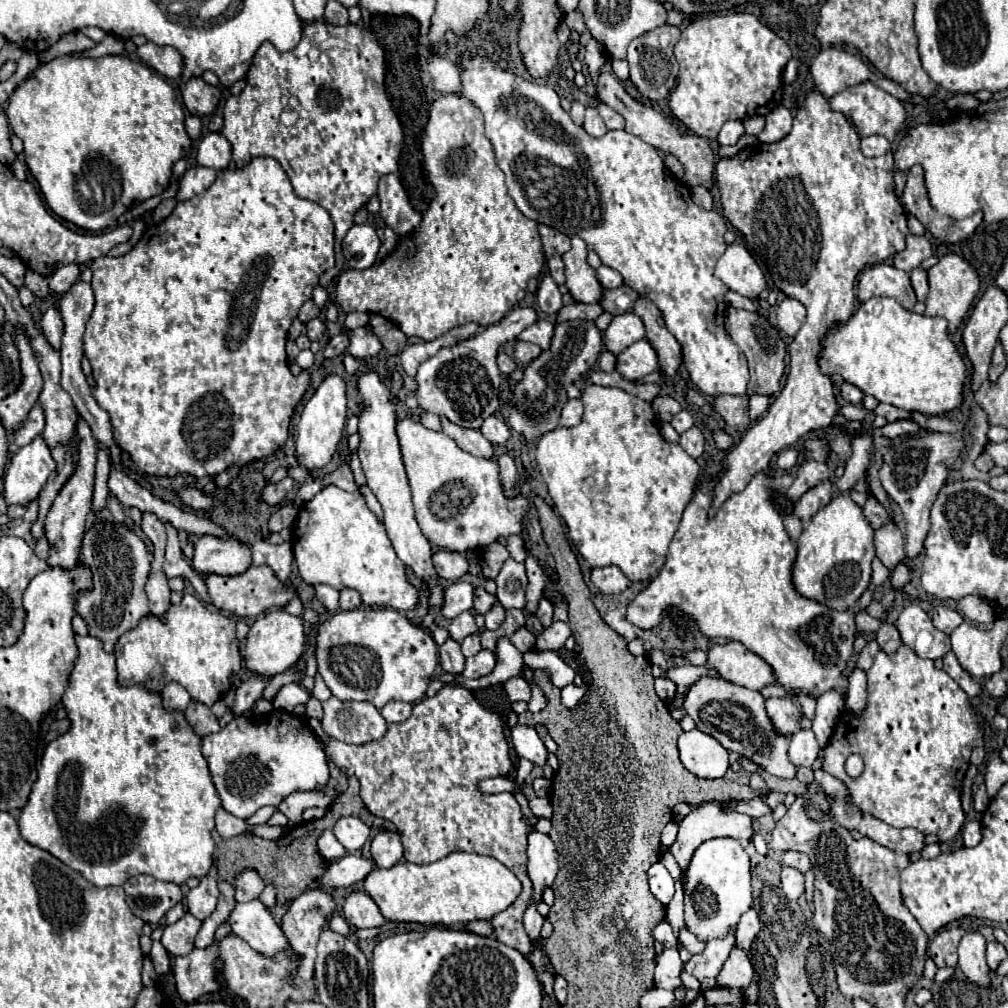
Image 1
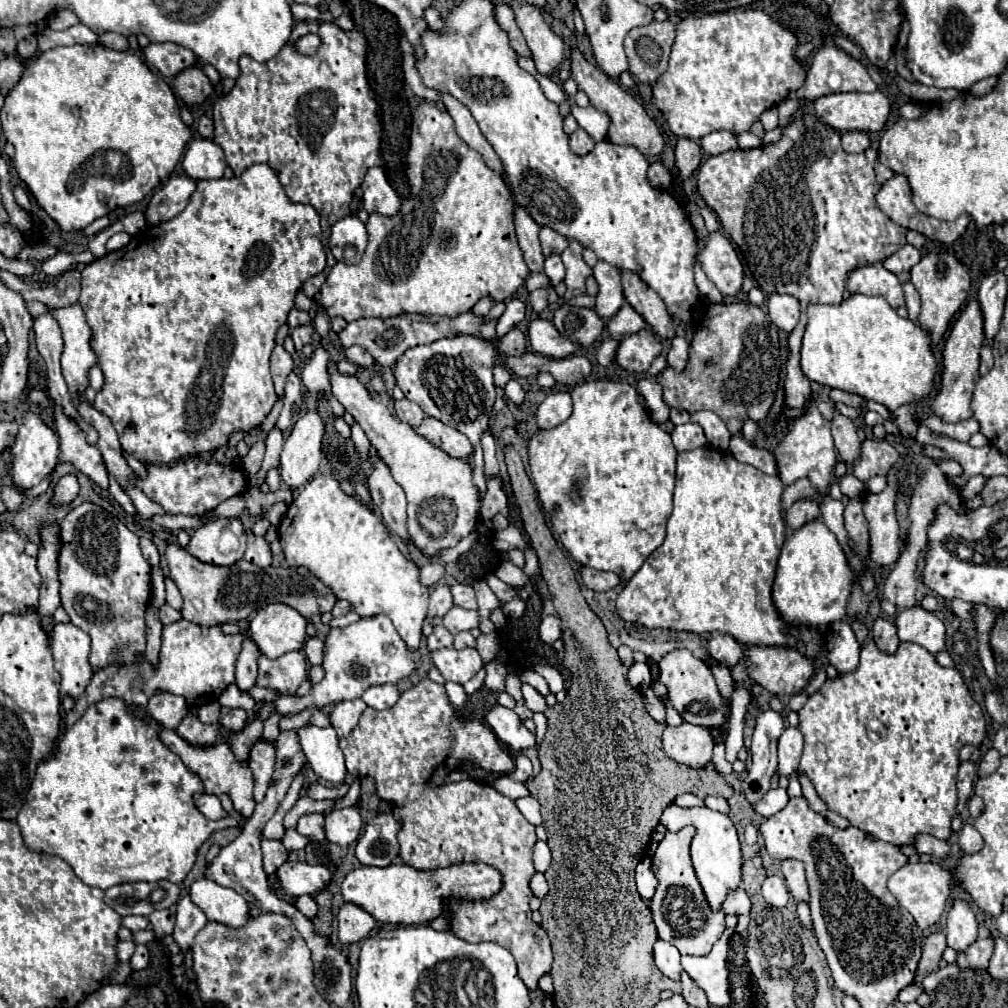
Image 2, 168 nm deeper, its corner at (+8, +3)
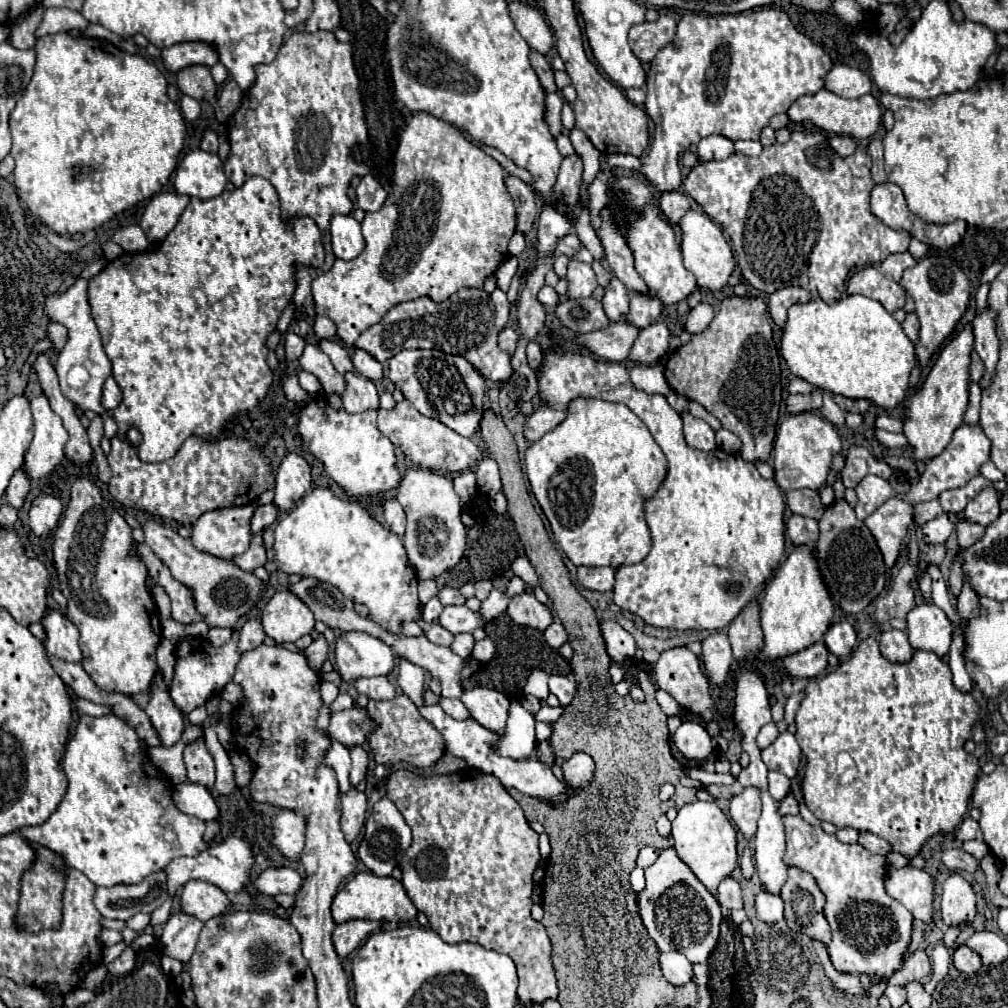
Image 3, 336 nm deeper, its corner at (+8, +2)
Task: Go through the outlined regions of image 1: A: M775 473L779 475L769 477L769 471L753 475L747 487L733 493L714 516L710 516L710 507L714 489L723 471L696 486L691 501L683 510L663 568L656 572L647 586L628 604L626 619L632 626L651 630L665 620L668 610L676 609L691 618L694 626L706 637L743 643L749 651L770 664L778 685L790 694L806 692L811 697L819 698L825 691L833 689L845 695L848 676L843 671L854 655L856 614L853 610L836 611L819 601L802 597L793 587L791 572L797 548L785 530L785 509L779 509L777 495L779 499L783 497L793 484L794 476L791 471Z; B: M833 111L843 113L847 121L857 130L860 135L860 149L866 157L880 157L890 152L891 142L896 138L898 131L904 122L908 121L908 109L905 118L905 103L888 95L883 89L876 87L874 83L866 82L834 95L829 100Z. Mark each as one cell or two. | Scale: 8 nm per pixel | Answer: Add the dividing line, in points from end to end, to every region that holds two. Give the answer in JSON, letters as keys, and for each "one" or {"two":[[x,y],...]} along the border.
{"A":"one","B":{"two":[[860,138],[870,134],[880,134],[890,142]]}}

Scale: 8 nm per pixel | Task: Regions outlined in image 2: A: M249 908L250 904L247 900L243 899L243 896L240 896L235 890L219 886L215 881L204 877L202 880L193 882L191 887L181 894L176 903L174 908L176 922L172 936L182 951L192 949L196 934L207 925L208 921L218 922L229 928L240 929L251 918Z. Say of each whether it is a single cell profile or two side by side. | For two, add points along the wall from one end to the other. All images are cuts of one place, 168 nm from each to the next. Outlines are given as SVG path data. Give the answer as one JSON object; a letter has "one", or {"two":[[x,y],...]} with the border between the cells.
{"A":{"two":[[187,891],[190,899],[206,915],[208,920]]}}

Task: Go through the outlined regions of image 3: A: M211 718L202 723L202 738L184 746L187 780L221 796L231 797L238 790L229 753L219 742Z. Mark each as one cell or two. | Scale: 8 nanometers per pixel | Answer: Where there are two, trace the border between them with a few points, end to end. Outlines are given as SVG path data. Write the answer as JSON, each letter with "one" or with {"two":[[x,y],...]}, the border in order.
{"A":{"two":[[202,738],[206,750],[212,756],[215,768],[214,791]]}}

